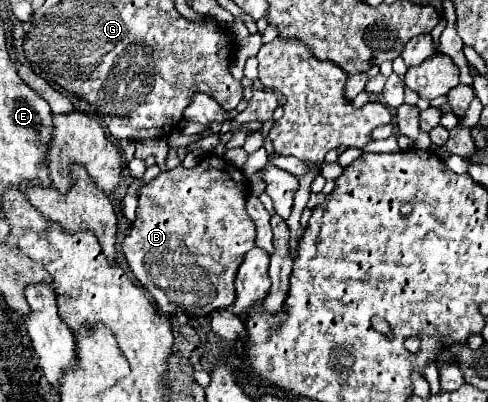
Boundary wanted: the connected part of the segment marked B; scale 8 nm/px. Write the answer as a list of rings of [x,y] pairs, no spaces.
[[[209,153],[205,155],[205,159],[201,159],[193,169],[185,169],[183,165],[175,167],[175,169],[169,169],[169,171],[161,171],[153,181],[149,181],[147,185],[143,185],[141,189],[141,195],[139,195],[139,207],[137,207],[137,219],[133,221],[131,225],[131,231],[125,235],[123,239],[123,253],[125,253],[125,259],[133,271],[133,275],[139,279],[139,283],[153,295],[159,311],[165,311],[165,313],[173,313],[173,311],[183,311],[187,315],[209,315],[211,311],[215,309],[225,309],[229,307],[233,301],[235,301],[235,275],[237,275],[237,267],[241,265],[241,259],[243,255],[255,247],[255,223],[253,219],[249,219],[247,211],[245,211],[245,201],[247,201],[247,191],[245,191],[245,181],[237,183],[233,177],[231,177],[231,165]]]

